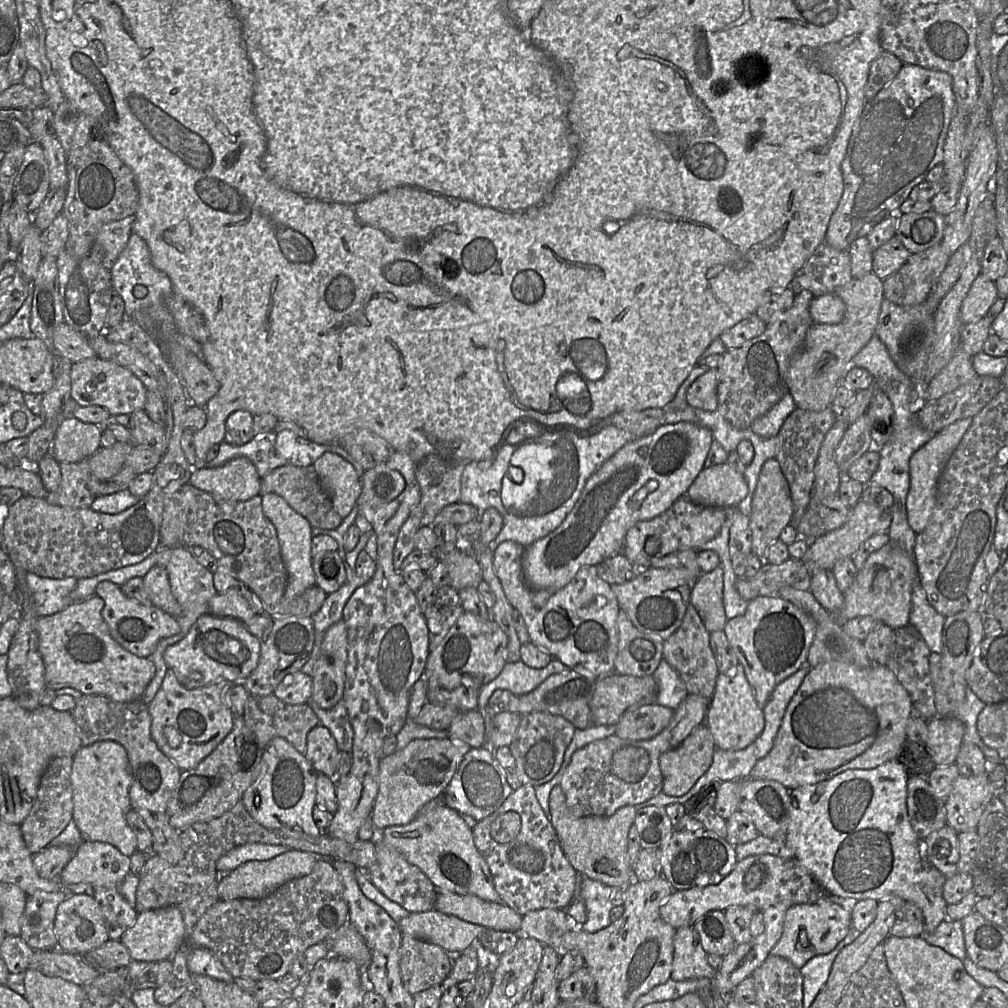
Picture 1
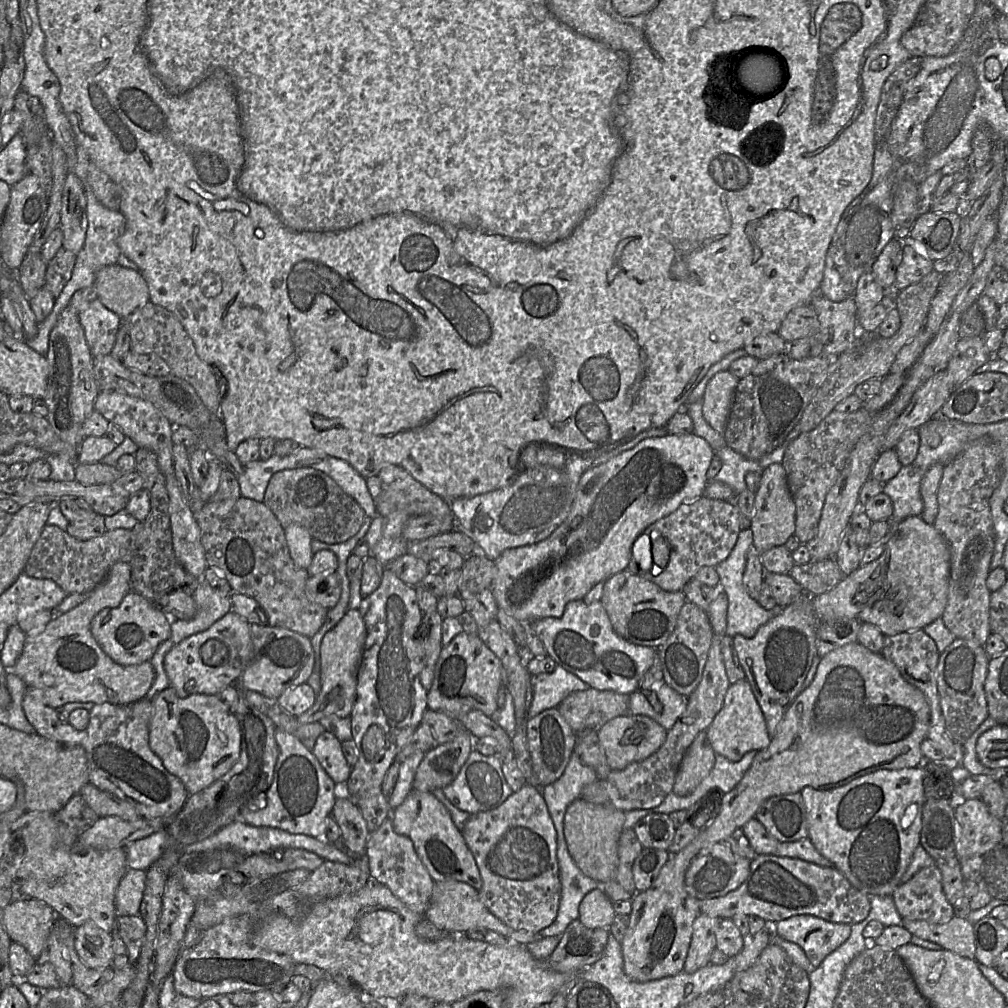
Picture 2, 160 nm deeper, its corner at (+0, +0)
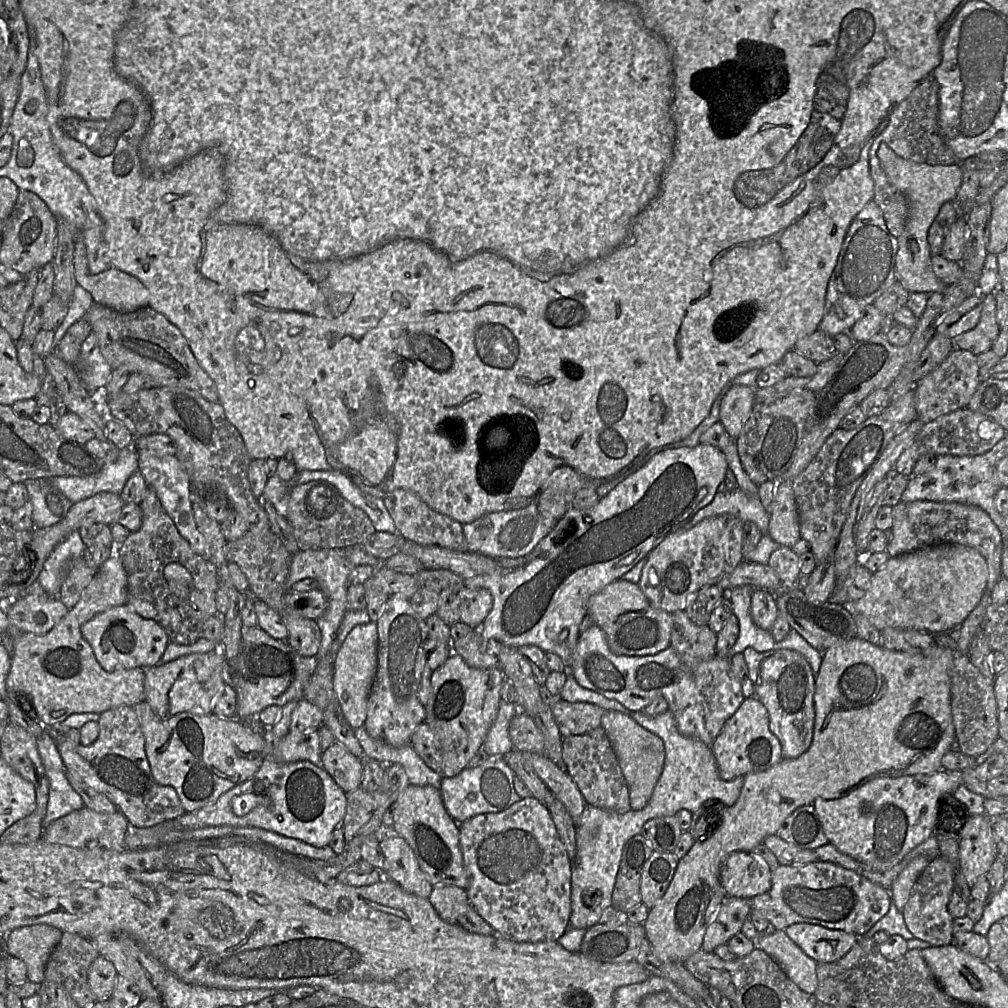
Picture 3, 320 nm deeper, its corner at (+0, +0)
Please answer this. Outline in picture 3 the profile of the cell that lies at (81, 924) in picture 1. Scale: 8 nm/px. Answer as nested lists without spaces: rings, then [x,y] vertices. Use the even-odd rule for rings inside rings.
[[[99,955],[88,969],[88,983],[96,1001],[109,1001],[116,986],[118,973],[114,964]]]

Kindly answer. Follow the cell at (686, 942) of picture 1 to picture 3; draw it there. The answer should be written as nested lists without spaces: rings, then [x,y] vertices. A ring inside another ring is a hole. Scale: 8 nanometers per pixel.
[[[727,898],[706,929],[701,949],[713,952],[741,931],[752,912],[750,899]]]

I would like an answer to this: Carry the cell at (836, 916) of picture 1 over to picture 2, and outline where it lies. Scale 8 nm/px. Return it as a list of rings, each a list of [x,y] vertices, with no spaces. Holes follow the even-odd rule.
[[[802,914],[773,924],[773,932],[800,946],[811,965],[816,968],[849,938],[851,925]]]

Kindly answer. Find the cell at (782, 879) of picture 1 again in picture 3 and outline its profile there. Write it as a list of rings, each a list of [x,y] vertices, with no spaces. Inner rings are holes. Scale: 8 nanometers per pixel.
[[[816,861],[803,865],[779,865],[771,872],[769,891],[751,898],[750,903],[751,913],[760,913],[777,930],[784,931],[795,923],[809,923],[853,933],[859,937],[866,934],[888,912],[892,899],[889,890],[856,872],[830,862]]]

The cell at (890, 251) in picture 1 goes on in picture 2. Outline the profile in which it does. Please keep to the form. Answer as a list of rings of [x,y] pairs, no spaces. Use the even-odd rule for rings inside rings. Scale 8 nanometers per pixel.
[[[908,236],[902,246],[902,259],[896,271],[893,291],[898,292],[919,282],[936,267],[937,263],[928,257],[924,247]]]

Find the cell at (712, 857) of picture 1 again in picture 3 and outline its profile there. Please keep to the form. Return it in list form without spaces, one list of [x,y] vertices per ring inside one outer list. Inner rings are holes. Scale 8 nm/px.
[[[749,852],[729,854],[720,870],[720,883],[727,898],[751,899],[771,888],[771,870]]]

